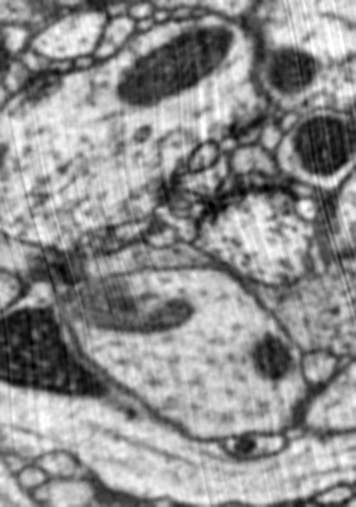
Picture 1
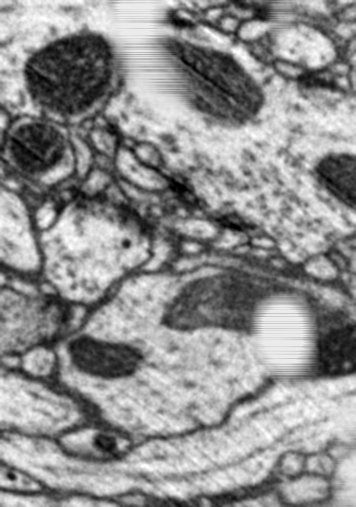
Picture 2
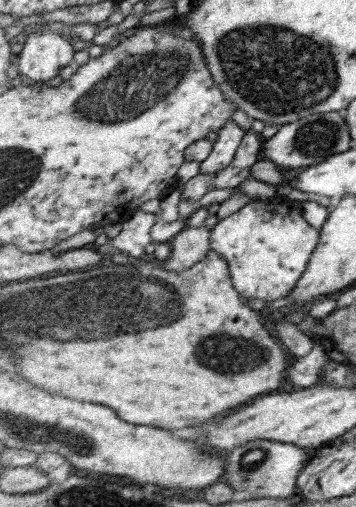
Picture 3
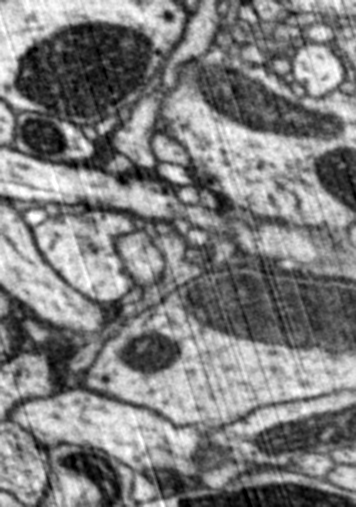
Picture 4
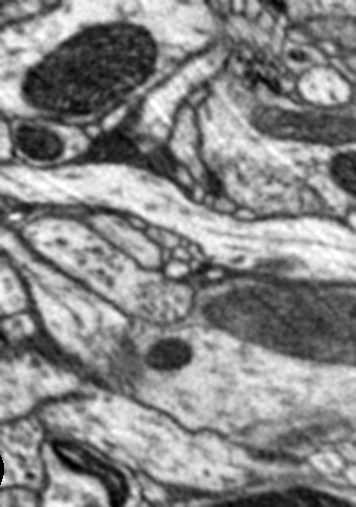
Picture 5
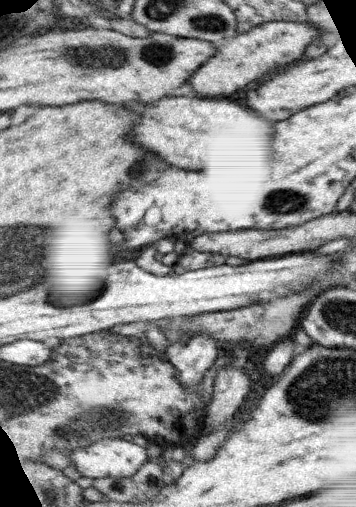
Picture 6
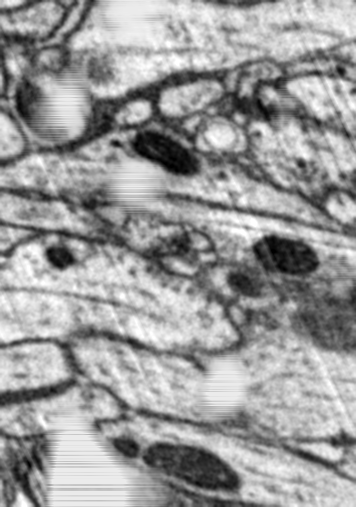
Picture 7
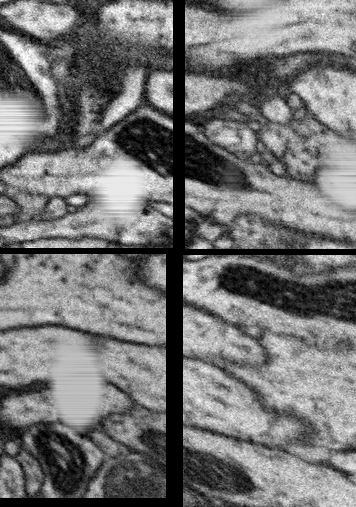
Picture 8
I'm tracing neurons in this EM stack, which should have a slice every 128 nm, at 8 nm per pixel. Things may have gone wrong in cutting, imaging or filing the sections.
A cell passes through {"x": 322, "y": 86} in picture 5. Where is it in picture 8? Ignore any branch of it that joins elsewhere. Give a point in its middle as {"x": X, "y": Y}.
{"x": 341, "y": 99}

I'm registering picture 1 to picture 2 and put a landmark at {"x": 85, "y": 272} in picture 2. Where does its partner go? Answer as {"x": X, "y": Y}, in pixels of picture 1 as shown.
{"x": 266, "y": 263}

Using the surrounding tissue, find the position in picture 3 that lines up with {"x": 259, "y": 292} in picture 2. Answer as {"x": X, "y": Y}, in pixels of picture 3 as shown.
{"x": 96, "y": 297}

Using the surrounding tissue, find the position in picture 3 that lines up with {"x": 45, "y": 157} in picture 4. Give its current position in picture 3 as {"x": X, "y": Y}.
{"x": 310, "y": 157}

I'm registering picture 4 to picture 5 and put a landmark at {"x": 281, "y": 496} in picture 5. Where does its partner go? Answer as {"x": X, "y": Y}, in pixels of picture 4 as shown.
{"x": 282, "y": 495}

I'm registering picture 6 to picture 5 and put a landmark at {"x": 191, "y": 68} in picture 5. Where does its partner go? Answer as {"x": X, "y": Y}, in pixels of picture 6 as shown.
{"x": 248, "y": 429}

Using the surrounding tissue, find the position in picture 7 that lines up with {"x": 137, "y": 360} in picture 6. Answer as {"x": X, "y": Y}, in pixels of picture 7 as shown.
{"x": 253, "y": 170}

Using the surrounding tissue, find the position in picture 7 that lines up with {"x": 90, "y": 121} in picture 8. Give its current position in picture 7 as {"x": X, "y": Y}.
{"x": 99, "y": 124}

